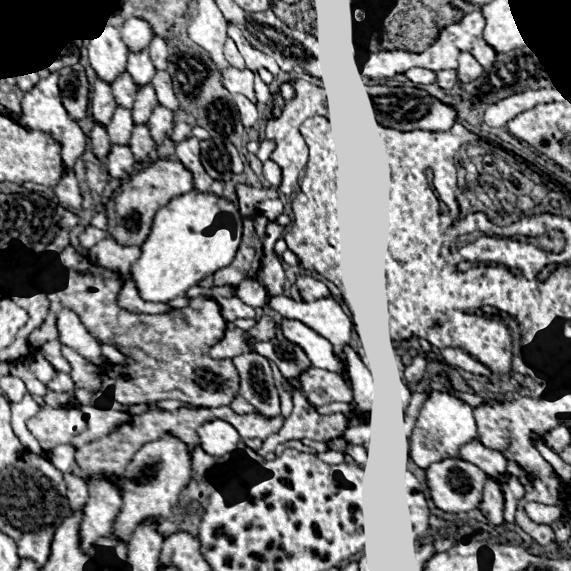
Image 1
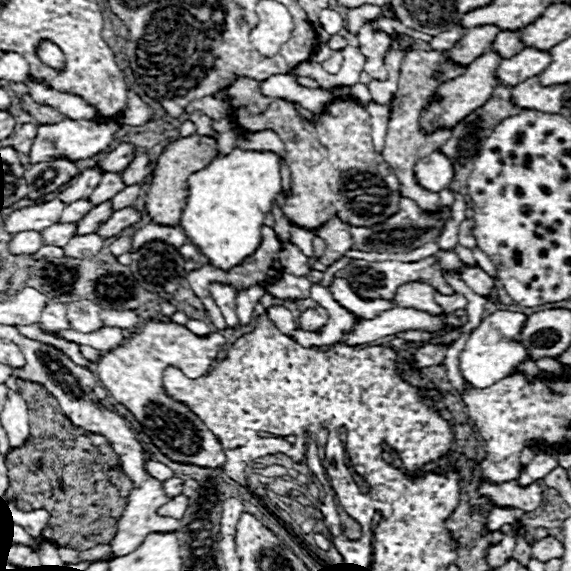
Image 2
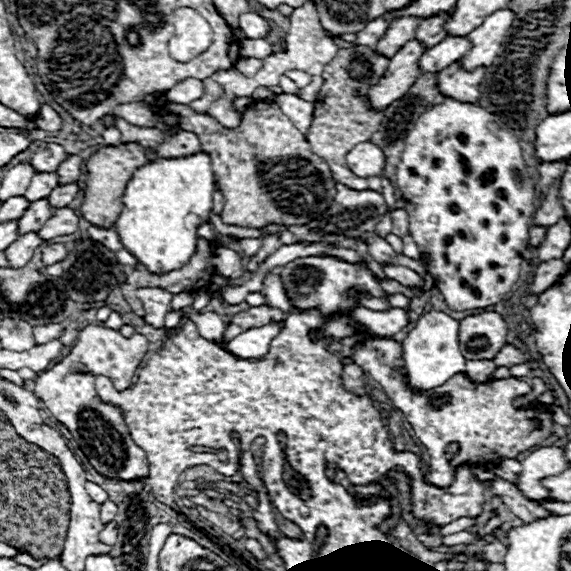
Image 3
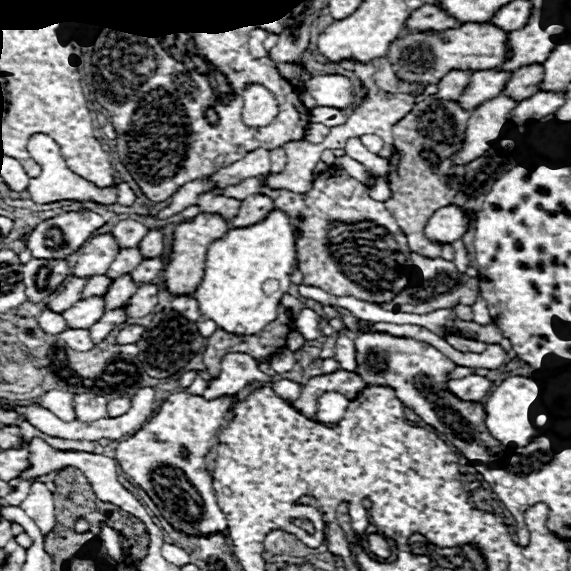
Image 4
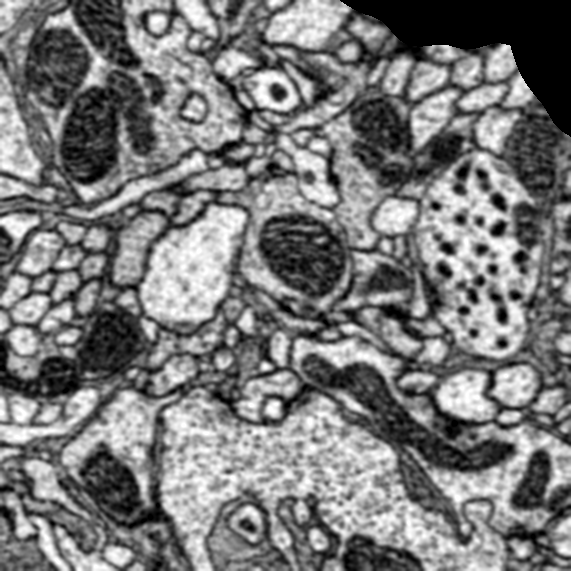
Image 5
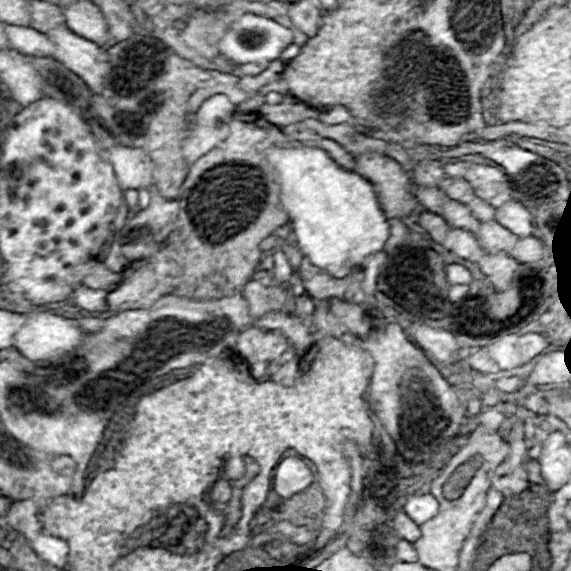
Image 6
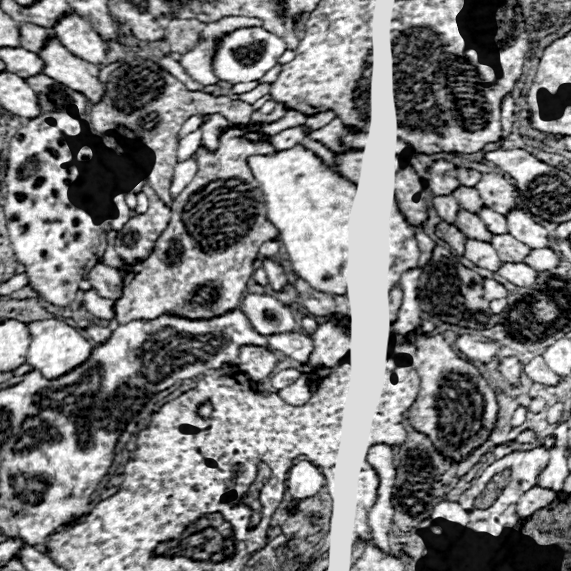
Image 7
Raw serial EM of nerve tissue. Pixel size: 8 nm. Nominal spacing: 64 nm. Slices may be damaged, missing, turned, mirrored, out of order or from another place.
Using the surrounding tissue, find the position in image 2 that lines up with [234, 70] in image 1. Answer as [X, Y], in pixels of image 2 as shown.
[78, 315]

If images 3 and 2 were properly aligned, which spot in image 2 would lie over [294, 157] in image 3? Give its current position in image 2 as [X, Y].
[366, 164]

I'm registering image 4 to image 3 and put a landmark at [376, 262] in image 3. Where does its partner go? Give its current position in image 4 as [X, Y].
[448, 335]

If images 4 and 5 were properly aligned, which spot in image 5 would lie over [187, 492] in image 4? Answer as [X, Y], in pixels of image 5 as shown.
[128, 492]

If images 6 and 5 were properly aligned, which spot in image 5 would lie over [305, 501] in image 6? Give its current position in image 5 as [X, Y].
[234, 545]

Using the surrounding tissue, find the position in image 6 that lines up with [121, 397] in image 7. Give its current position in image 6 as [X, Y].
[108, 379]

